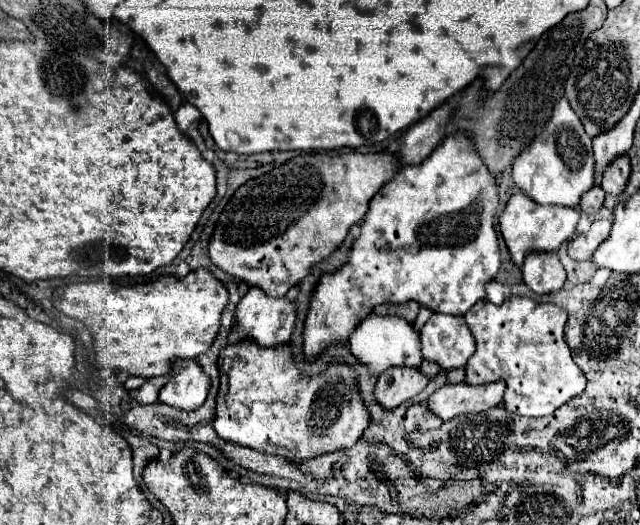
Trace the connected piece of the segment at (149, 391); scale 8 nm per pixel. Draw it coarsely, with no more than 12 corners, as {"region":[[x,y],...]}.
{"region":[[166,377],[146,379],[130,391],[140,403],[154,403]]}

